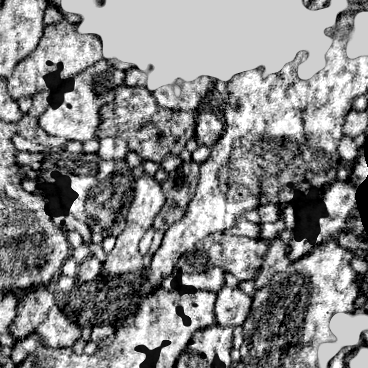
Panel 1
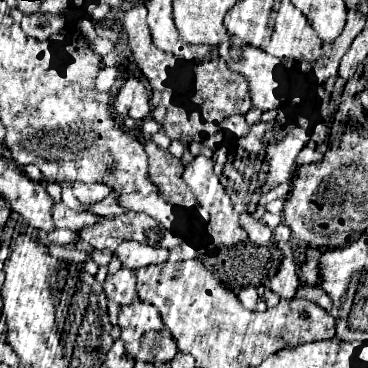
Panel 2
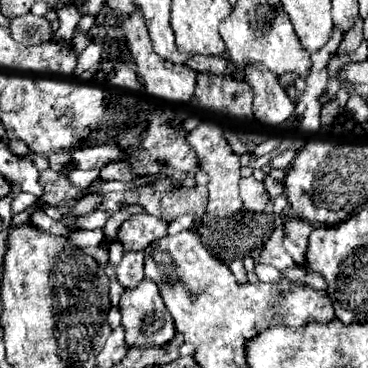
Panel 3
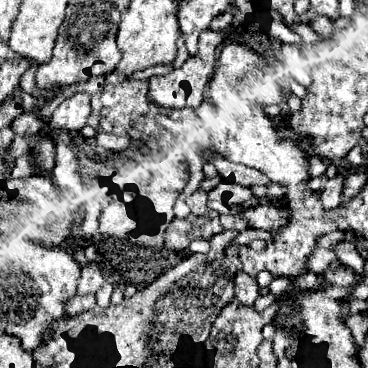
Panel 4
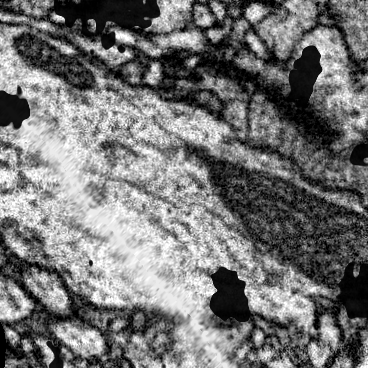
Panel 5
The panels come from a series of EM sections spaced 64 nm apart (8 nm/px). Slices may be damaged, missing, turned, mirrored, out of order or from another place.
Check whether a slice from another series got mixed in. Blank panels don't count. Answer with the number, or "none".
5

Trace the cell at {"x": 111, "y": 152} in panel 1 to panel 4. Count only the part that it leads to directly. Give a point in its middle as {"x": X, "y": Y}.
{"x": 112, "y": 142}

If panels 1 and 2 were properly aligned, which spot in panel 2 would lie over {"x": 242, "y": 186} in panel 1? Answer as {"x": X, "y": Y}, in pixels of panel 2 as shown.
{"x": 98, "y": 166}

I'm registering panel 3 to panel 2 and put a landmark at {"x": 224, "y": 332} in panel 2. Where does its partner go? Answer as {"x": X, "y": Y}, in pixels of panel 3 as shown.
{"x": 219, "y": 304}

